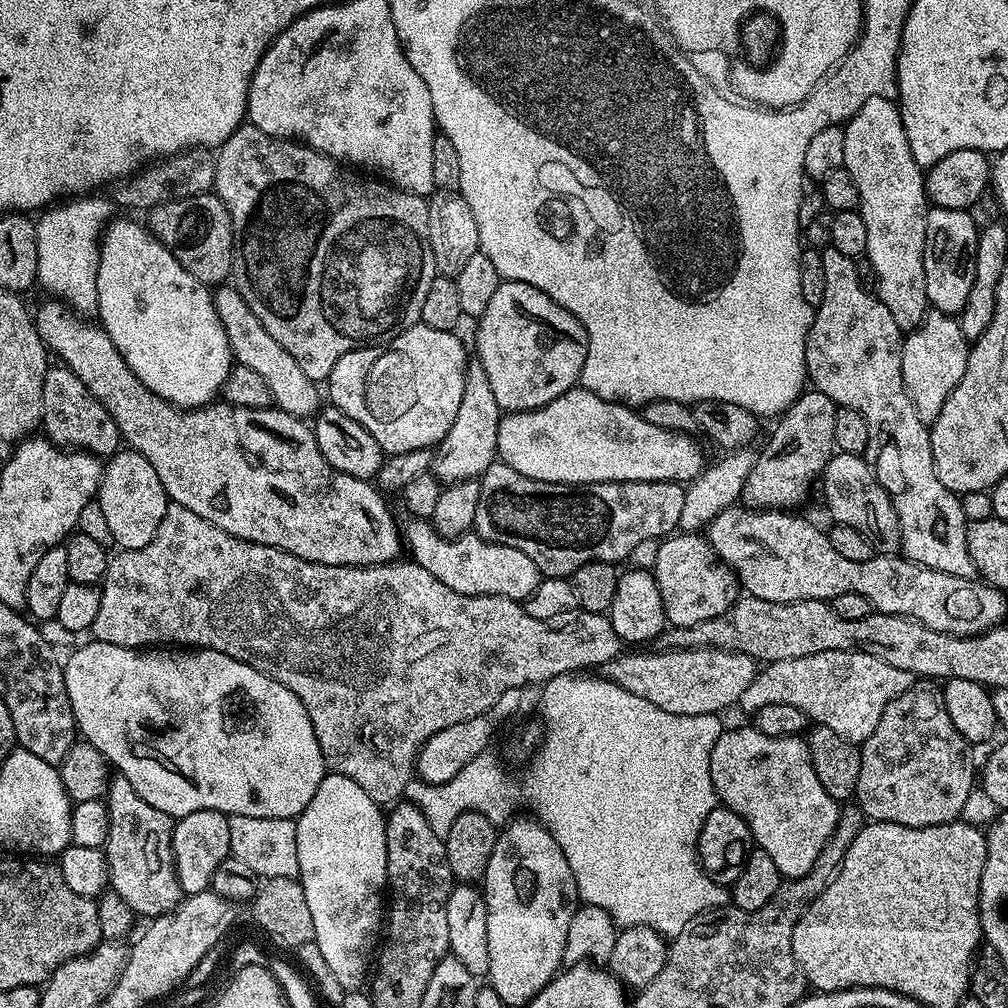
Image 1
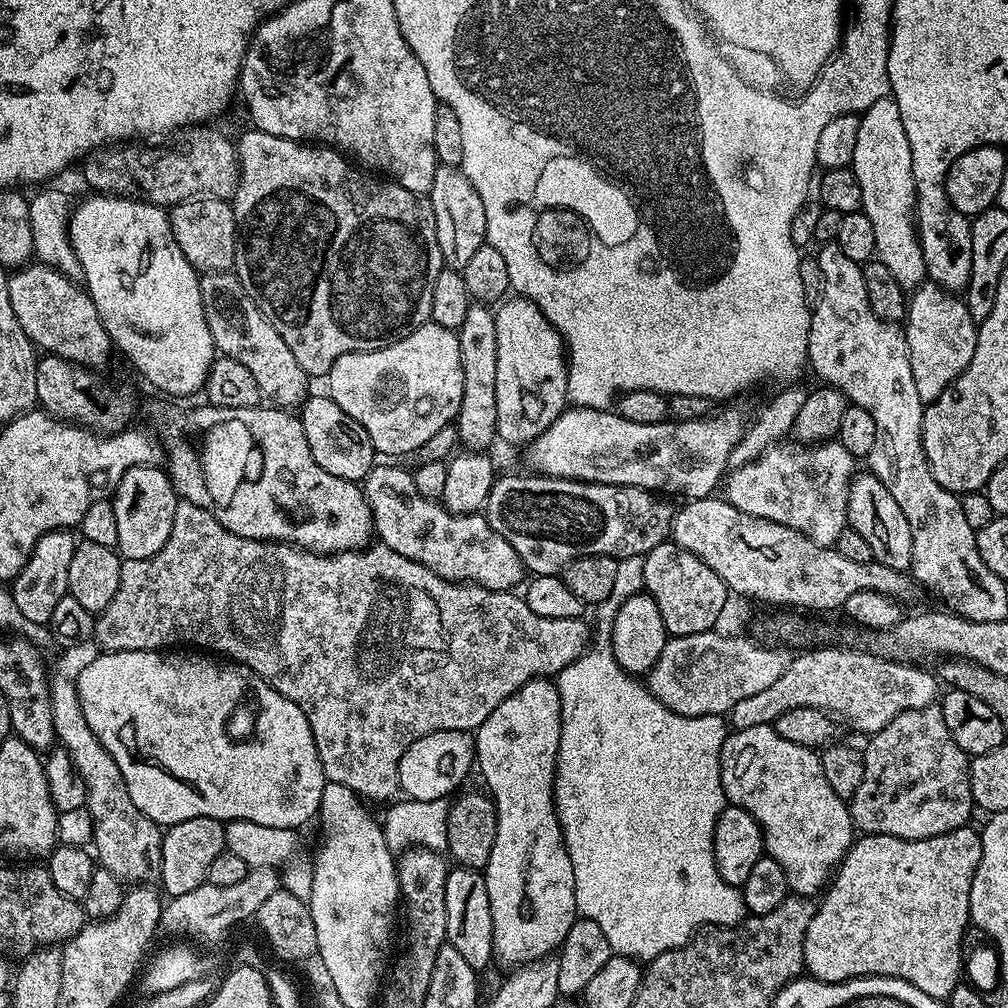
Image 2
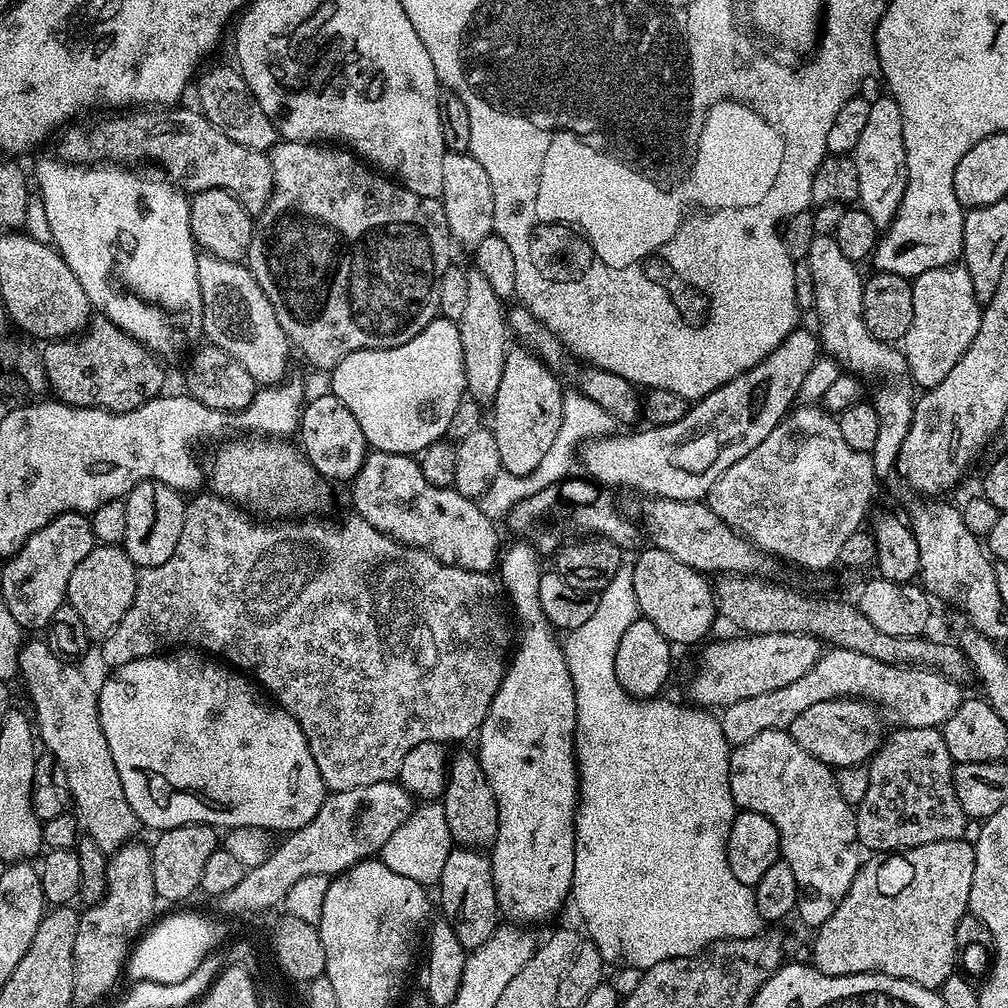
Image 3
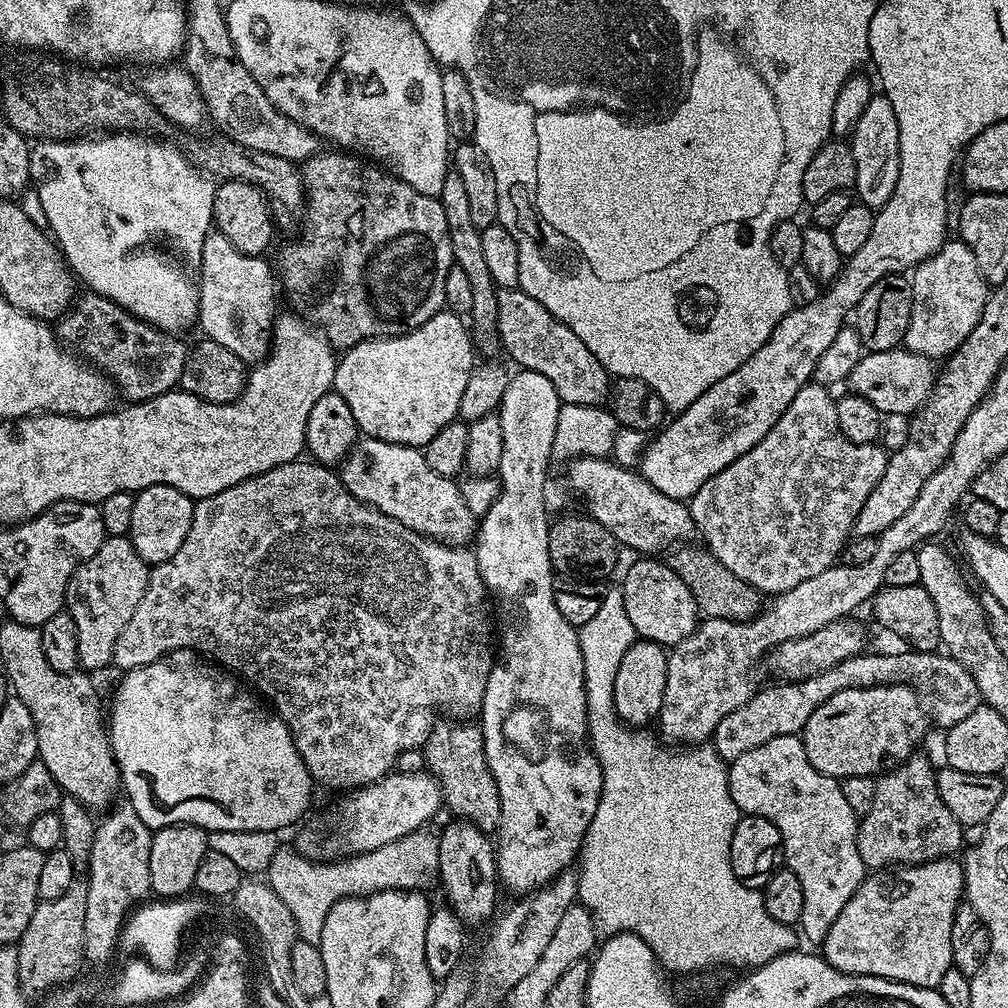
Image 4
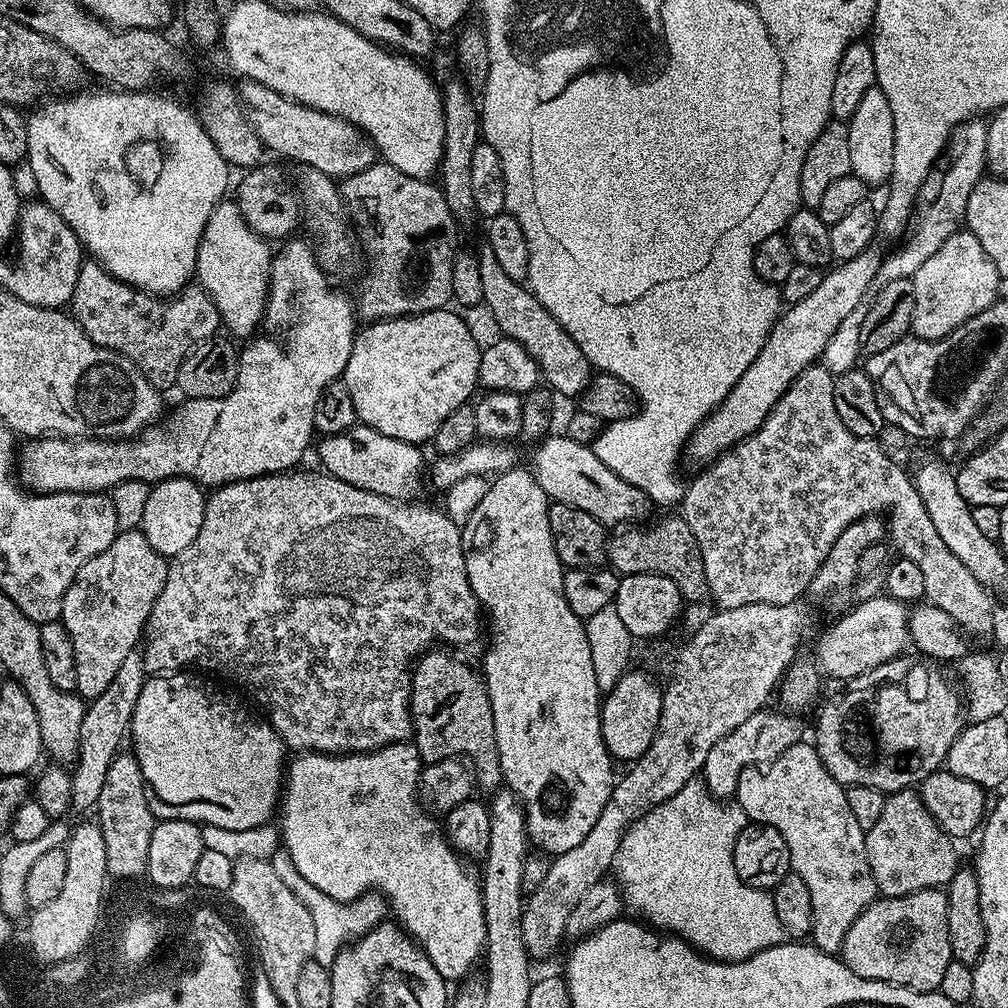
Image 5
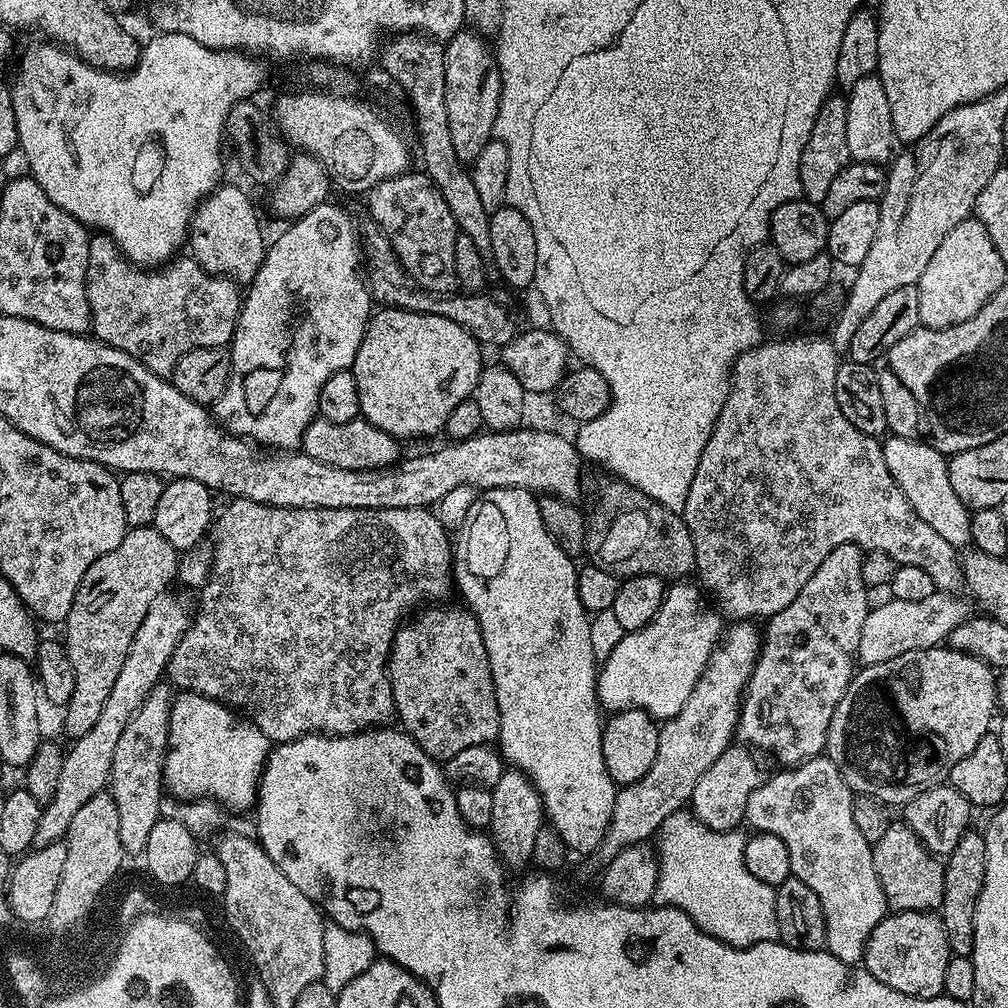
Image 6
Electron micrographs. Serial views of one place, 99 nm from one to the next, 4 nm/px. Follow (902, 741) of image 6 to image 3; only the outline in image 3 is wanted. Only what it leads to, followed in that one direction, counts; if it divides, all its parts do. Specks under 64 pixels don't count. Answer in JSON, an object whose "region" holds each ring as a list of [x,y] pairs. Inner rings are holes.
{"region":[[[841,698],[814,702],[814,706],[806,706],[806,710],[802,710],[802,714],[798,714],[798,718],[794,718],[794,722],[790,722],[787,732],[792,735],[794,742],[798,742],[798,746],[802,746],[802,750],[806,750],[806,754],[818,758],[818,762],[827,764],[833,770],[867,765],[868,761],[872,759],[872,755],[886,739],[886,727],[884,728],[879,715],[881,716],[881,713],[878,711],[877,705],[869,704],[866,700]]]}

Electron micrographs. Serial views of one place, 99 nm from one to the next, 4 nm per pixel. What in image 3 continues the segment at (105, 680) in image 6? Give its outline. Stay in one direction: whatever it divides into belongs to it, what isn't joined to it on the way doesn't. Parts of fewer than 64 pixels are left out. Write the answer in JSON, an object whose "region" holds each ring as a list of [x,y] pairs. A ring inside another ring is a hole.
{"region":[[[97,543],[90,554],[86,554],[86,558],[74,566],[66,604],[78,610],[78,618],[82,618],[89,637],[106,637],[112,633],[114,626],[118,626],[118,622],[122,622],[122,614],[126,614],[134,602],[137,575],[136,563],[126,555],[123,547],[115,544]]]}

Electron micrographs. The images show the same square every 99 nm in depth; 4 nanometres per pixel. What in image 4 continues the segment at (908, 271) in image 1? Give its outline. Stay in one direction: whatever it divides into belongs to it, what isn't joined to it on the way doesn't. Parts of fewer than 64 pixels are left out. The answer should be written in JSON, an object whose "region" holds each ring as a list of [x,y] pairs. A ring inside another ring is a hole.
{"region":[[[873,95],[872,100],[862,110],[862,118],[852,128],[850,143],[854,154],[854,170],[856,171],[855,195],[859,203],[867,208],[879,210],[890,202],[890,194],[894,194],[894,186],[898,186],[898,118],[894,114],[894,106],[882,95]]]}

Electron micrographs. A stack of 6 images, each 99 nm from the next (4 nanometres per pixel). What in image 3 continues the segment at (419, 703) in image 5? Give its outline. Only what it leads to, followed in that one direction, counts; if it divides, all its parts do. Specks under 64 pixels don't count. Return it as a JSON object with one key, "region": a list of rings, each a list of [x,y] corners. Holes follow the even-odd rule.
{"region":[[[475,751],[460,752],[453,760],[451,757],[446,768],[442,803],[453,845],[477,850],[491,849],[492,843],[498,838],[498,802],[494,798],[494,790],[490,790],[490,782]]]}

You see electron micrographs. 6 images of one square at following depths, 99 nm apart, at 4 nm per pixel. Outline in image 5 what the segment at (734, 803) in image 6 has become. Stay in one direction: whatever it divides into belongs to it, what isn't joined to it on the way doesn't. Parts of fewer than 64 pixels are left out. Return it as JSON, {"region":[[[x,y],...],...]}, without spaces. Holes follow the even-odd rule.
{"region":[[[761,710],[750,714],[742,726],[738,726],[710,754],[706,757],[702,773],[702,783],[708,787],[708,791],[717,798],[732,798],[736,794],[738,778],[747,768],[767,766],[773,760],[777,760],[790,746],[801,743],[800,719],[796,714],[789,714],[784,710],[768,712]]]}

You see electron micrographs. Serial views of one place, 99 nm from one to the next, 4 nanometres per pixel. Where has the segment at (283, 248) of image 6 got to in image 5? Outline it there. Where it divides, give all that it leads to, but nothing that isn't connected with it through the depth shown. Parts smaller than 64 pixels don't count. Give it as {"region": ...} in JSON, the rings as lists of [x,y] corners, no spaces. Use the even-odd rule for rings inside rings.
{"region":[[[297,238],[289,239],[287,243],[283,245],[283,247],[285,246],[285,248],[282,249],[281,252],[279,249],[278,255],[272,261],[272,271],[268,278],[268,304],[264,308],[264,322],[263,324],[260,325],[258,329],[259,335],[257,335],[255,338],[249,339],[247,343],[245,343],[245,344],[248,344],[245,346],[245,348],[241,347],[239,349],[240,365],[238,366],[238,378],[236,379],[236,385],[233,386],[233,388],[230,390],[230,394],[226,394],[222,398],[198,398],[197,400],[185,399],[183,401],[184,405],[182,405],[181,408],[178,409],[177,412],[174,413],[173,416],[170,417],[168,421],[166,421],[167,419],[165,419],[163,423],[161,423],[159,426],[149,426],[145,428],[144,431],[140,433],[140,435],[133,436],[127,440],[97,440],[95,438],[65,438],[62,436],[41,436],[39,438],[29,439],[27,443],[25,443],[28,445],[26,445],[24,449],[22,449],[23,447],[21,447],[18,452],[19,483],[23,485],[23,487],[37,494],[42,492],[103,492],[103,493],[107,493],[115,484],[121,484],[122,482],[126,482],[127,480],[145,480],[146,483],[151,486],[155,484],[157,480],[168,480],[172,476],[187,476],[188,479],[195,480],[196,483],[201,486],[209,486],[208,484],[212,484],[211,486],[219,486],[222,484],[233,484],[235,480],[253,480],[253,478],[256,476],[271,476],[278,472],[286,472],[286,471],[295,469],[297,465],[299,465],[296,463],[298,463],[299,460],[303,458],[304,451],[306,451],[308,448],[308,443],[310,443],[309,448],[310,448],[310,445],[313,443],[312,436],[314,437],[314,406],[318,403],[318,398],[322,394],[322,390],[324,389],[324,387],[326,387],[328,384],[337,383],[337,381],[339,381],[341,377],[343,377],[344,371],[346,370],[346,362],[350,362],[350,350],[352,349],[352,344],[356,340],[356,334],[358,331],[358,316],[357,316],[357,313],[354,311],[353,301],[349,299],[349,297],[347,300],[347,298],[344,297],[343,294],[340,293],[339,290],[336,289],[335,286],[332,285],[330,281],[328,281],[328,280],[331,280],[329,273],[326,273],[320,269],[320,263],[318,263],[316,260],[316,254],[311,243],[309,243],[307,239],[304,239],[304,240],[296,240],[296,239]]]}

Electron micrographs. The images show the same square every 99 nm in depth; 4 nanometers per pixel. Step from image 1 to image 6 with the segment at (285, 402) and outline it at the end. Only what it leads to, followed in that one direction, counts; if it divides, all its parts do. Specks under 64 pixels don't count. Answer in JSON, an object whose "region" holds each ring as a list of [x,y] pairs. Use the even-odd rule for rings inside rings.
{"region":[[[221,183],[204,201],[196,208],[192,220],[188,223],[187,247],[192,247],[191,259],[197,260],[211,276],[226,276],[229,280],[235,280],[237,285],[247,286],[258,274],[258,270],[264,261],[266,251],[266,239],[260,229],[260,220],[256,217],[256,208],[252,200],[236,184]]]}

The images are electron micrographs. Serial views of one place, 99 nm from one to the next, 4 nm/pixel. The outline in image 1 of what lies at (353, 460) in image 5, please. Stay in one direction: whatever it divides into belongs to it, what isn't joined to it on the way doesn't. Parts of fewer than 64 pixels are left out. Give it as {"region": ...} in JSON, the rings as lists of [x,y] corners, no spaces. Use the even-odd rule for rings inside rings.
{"region":[[[409,519],[403,525],[402,536],[406,541],[406,548],[410,553],[411,559],[418,566],[422,566],[422,570],[427,570],[429,574],[434,574],[434,578],[438,578],[438,582],[442,582],[442,586],[450,586],[450,590],[454,590],[458,594],[466,594],[467,596],[501,596],[502,598],[510,598],[511,600],[523,601],[530,594],[534,594],[534,590],[540,585],[542,573],[538,566],[534,566],[534,562],[530,558],[526,558],[526,554],[522,554],[522,550],[514,550],[514,546],[506,546],[505,544],[495,544],[489,540],[483,540],[476,535],[475,531],[470,531],[464,536],[443,536],[438,534],[438,530],[427,520]]]}

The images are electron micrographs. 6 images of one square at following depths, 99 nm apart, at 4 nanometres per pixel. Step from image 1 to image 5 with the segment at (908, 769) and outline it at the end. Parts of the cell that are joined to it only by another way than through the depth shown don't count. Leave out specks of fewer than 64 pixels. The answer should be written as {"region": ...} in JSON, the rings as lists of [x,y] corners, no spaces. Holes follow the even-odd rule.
{"region":[[[903,788],[887,797],[878,822],[865,831],[864,841],[876,891],[881,897],[909,896],[918,890],[944,888],[958,867],[953,837],[938,826],[926,810],[919,791],[911,788]]]}

